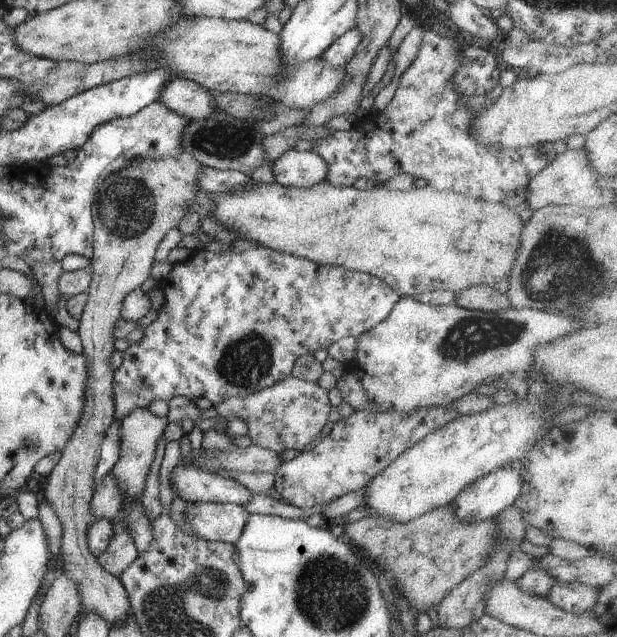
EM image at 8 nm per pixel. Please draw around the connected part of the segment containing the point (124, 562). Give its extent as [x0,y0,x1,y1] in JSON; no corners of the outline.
[99,521,140,577]

